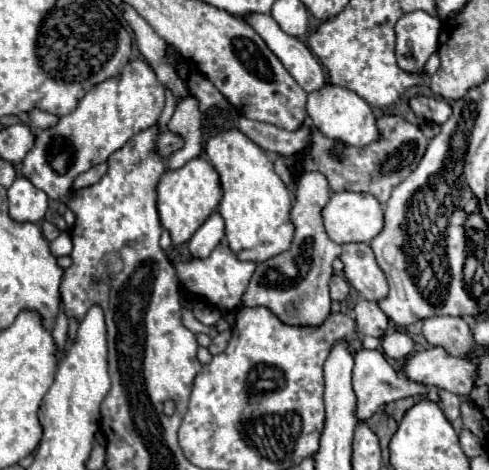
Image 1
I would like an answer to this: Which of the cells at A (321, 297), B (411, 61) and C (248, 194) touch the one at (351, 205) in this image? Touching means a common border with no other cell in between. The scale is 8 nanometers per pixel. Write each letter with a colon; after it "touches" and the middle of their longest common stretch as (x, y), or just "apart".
A: touches (323, 224)
B: apart
C: apart

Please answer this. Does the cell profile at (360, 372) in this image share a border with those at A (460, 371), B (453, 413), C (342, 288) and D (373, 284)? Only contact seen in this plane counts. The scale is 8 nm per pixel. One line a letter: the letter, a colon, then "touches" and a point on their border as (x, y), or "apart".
A: touches (411, 379)
B: touches (439, 396)
C: apart
D: apart

